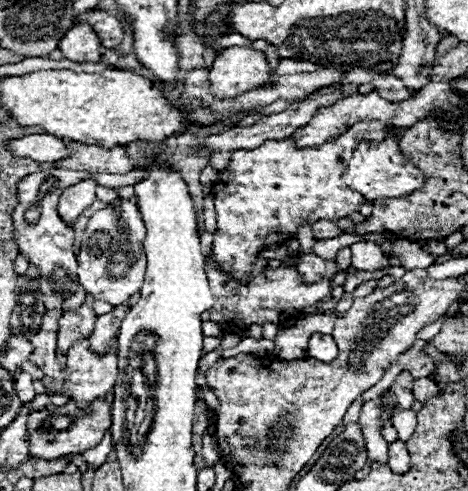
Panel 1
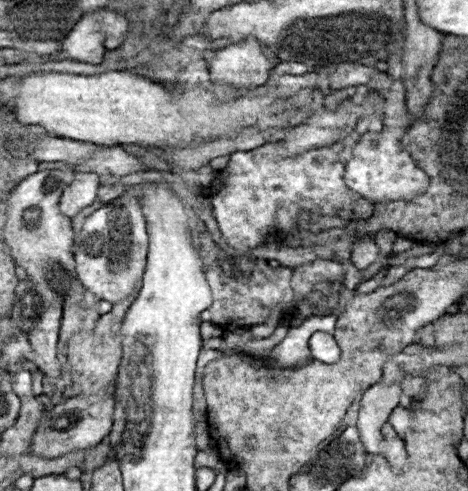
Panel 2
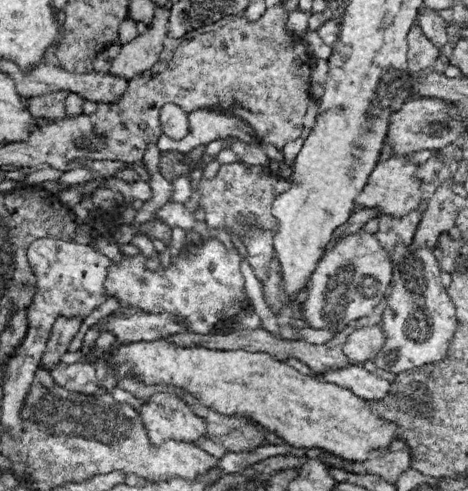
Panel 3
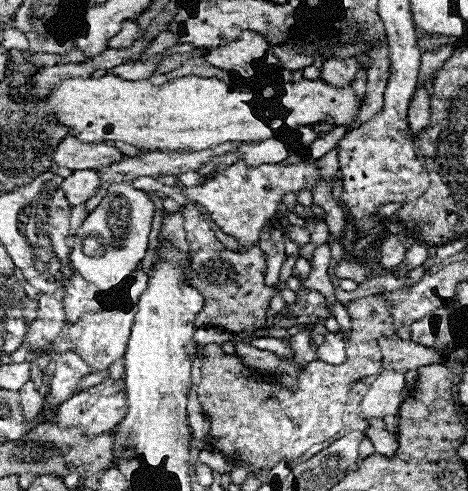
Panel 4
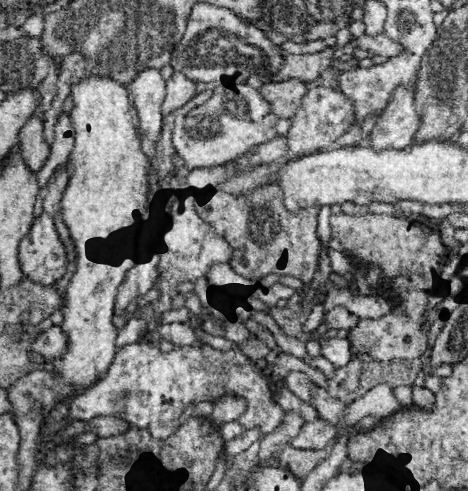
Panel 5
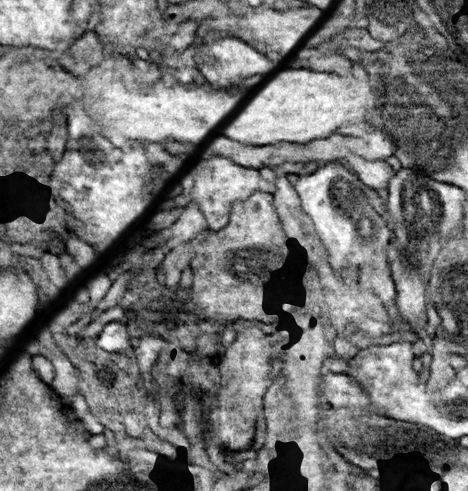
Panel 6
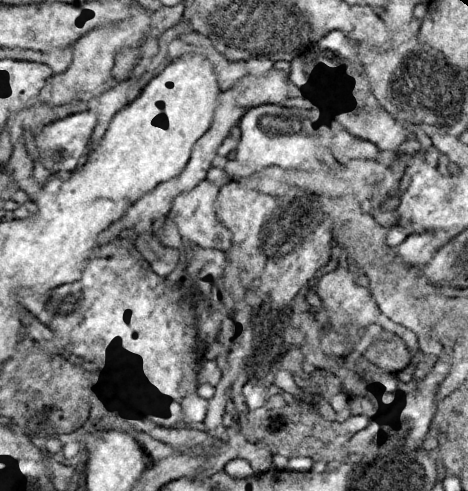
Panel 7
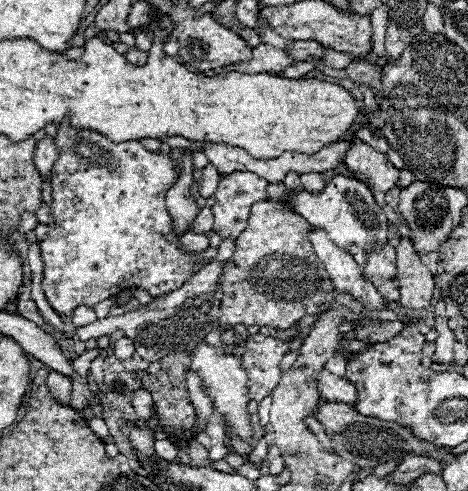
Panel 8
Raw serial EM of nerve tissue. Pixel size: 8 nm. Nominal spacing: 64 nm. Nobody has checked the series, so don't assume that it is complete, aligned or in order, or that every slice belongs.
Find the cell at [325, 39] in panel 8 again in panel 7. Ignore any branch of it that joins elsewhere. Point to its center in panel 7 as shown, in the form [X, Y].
[93, 60]

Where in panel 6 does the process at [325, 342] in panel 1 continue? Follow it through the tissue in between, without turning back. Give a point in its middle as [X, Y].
[116, 337]

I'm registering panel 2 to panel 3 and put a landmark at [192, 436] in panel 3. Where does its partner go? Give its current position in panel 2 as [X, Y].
[217, 51]

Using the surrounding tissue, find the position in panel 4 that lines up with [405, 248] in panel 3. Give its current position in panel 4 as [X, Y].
[68, 293]

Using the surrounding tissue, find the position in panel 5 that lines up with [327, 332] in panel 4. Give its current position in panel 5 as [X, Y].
[317, 342]

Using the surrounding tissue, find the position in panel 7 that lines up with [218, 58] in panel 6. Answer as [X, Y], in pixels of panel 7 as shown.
[60, 148]

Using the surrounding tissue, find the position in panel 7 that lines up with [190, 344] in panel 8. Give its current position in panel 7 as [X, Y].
[286, 340]

